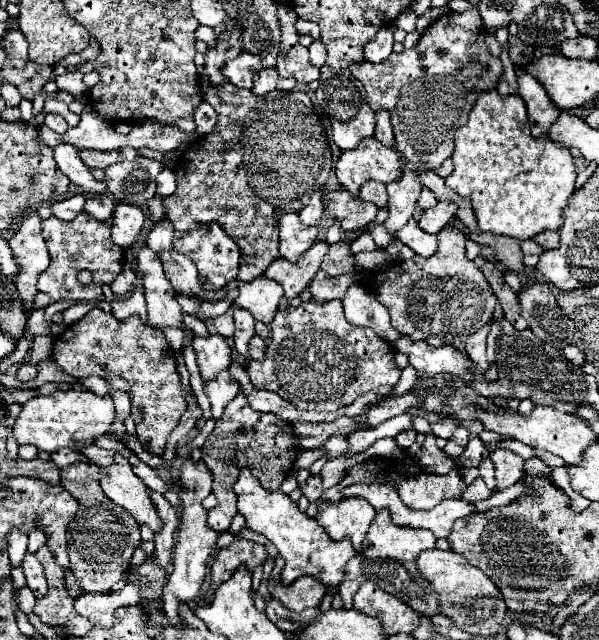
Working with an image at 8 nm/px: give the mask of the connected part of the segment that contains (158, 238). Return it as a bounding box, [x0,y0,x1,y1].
[147,213,175,255]

